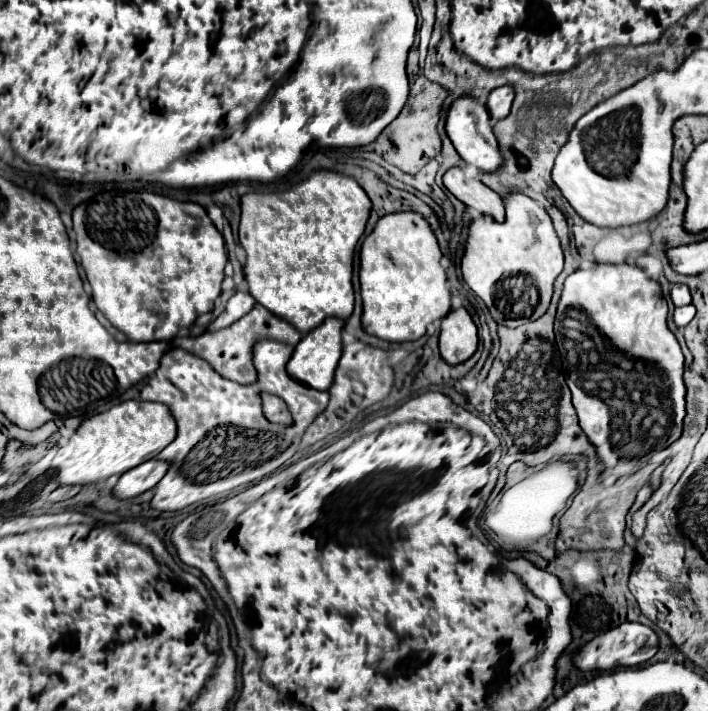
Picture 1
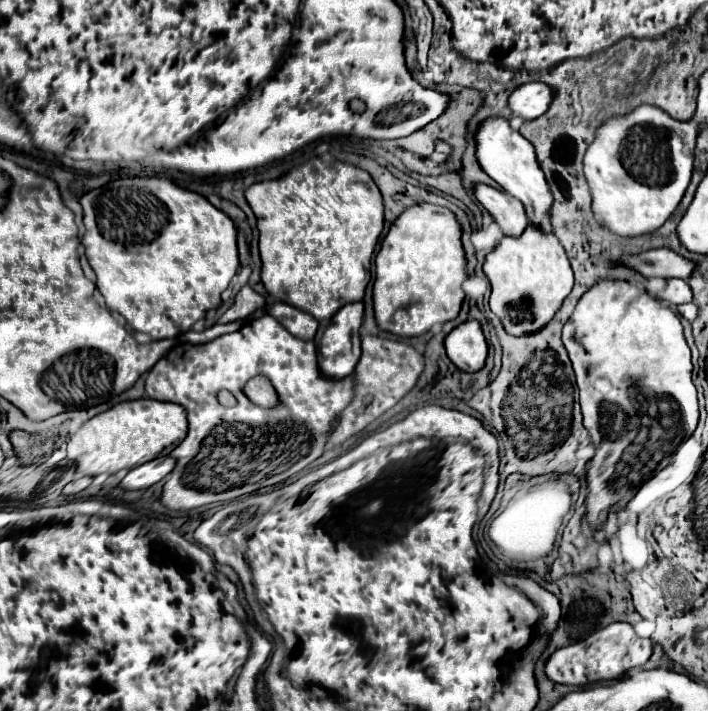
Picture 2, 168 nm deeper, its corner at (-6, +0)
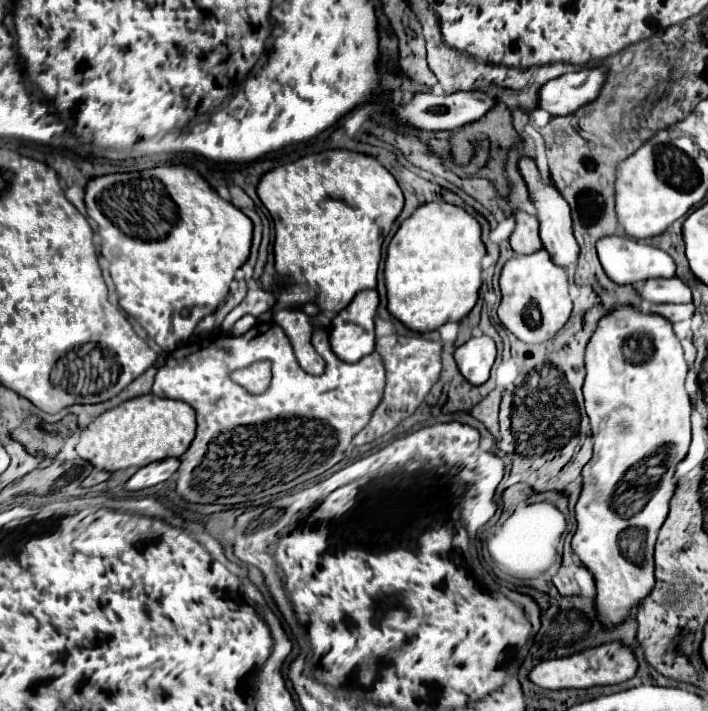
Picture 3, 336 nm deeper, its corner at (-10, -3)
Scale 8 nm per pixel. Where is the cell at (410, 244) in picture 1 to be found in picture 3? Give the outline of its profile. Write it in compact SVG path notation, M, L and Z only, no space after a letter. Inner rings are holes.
M448 202L422 204L402 222L386 252L388 310L414 332L430 332L446 322L460 322L478 302L486 246L476 218Z

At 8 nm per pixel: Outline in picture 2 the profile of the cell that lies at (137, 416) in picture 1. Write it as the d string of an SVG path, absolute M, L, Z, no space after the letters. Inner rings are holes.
M154 399L124 401L92 417L70 437L68 459L76 463L76 477L94 477L100 473L112 475L120 469L134 469L136 465L156 459L166 447L182 441L186 437L186 431L186 411L180 405Z

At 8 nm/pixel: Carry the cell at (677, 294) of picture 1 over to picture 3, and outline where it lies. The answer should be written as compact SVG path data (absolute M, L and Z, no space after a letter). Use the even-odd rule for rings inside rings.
M650 278L638 288L638 294L650 304L692 302L690 288L680 278Z

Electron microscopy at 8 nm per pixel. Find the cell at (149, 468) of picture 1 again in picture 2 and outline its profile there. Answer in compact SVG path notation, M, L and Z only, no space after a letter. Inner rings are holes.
M156 457L154 461L148 461L140 467L134 467L128 471L128 475L120 481L122 489L148 489L162 481L170 471L174 469L174 457Z

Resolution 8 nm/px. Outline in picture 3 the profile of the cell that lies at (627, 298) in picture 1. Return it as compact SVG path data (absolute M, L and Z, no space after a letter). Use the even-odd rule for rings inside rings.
M620 306L598 322L598 330L586 348L586 372L584 400L594 434L594 456L582 468L584 488L576 502L578 526L572 550L594 576L598 618L606 626L618 626L632 618L632 608L654 588L654 544L676 490L676 466L684 460L690 446L692 404L684 388L688 364L670 322L632 306Z

